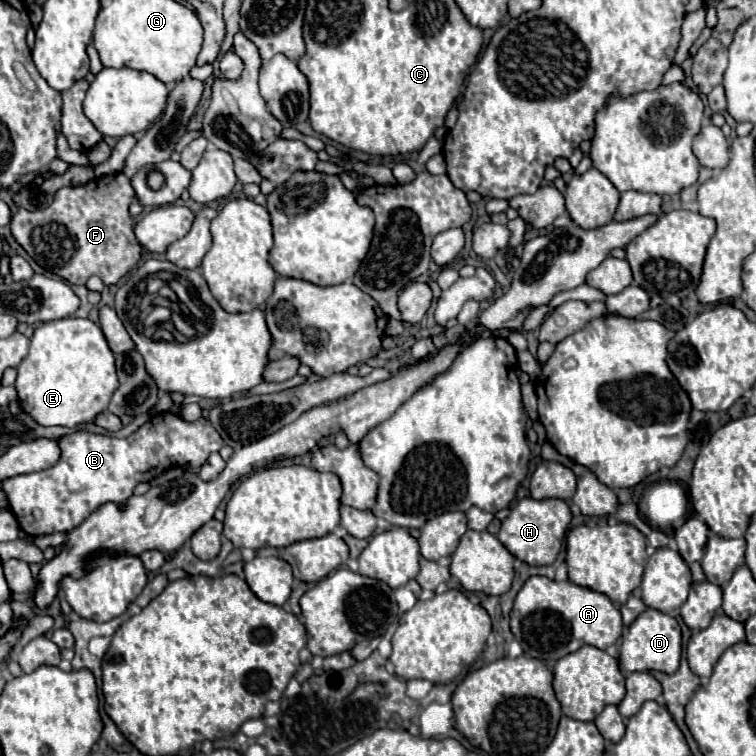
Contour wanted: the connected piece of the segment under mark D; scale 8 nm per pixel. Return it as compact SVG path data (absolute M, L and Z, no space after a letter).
M647 608L645 612L641 612L641 616L637 616L637 620L621 636L619 670L625 674L649 670L673 674L679 668L679 658L681 658L681 628L673 616L663 614L659 610Z

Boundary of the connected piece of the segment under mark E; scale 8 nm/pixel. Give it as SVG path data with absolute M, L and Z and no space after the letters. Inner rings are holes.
M63 318L63 320L51 320L37 326L31 338L29 354L17 366L15 388L19 392L21 408L41 426L75 428L79 424L93 422L93 418L107 408L113 392L117 390L115 358L113 352L107 348L107 340L101 328L87 318Z

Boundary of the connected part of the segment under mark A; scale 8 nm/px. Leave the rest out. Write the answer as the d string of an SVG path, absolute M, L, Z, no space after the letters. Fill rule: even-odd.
M531 576L515 596L509 614L509 628L527 656L537 660L559 660L585 644L609 648L623 632L619 608L601 592L577 586L573 582L557 582L545 576Z

